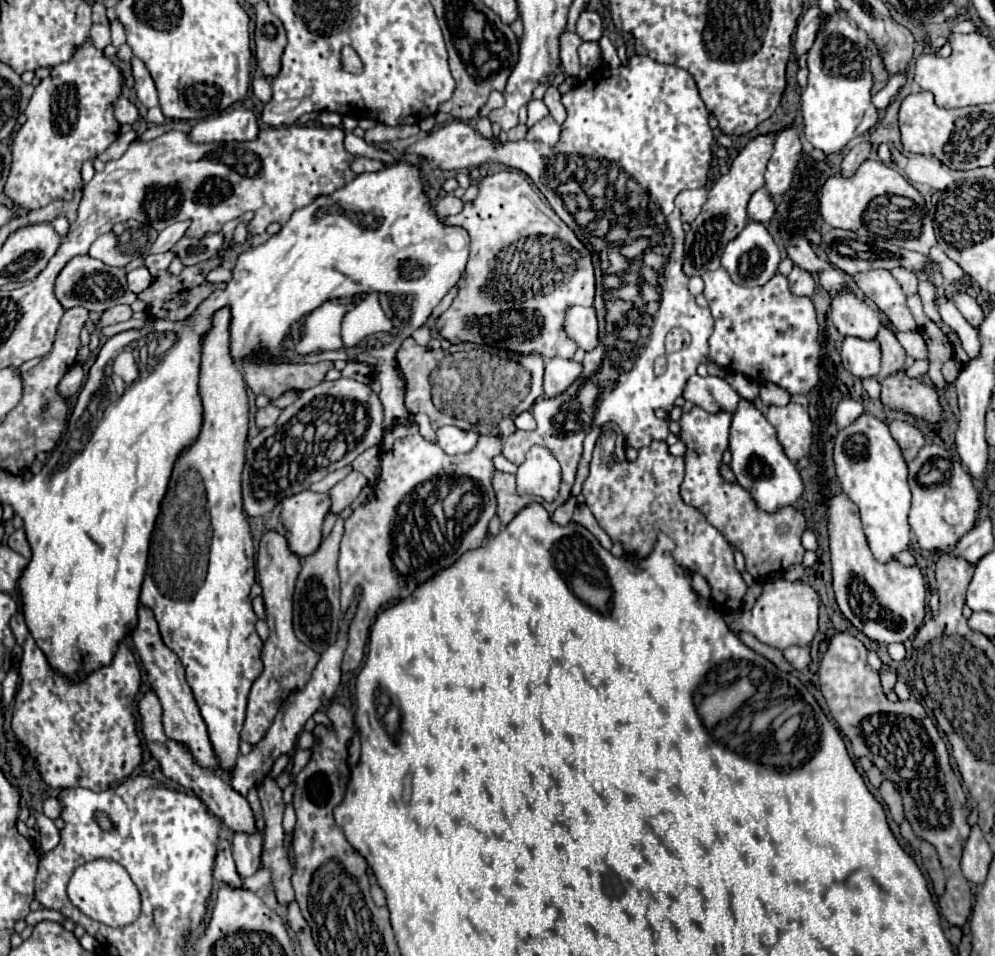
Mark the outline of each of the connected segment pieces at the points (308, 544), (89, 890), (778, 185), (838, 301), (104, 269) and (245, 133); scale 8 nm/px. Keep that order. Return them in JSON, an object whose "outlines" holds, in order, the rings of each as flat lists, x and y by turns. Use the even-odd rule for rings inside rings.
{"outlines":[[[306,489,284,499,280,507,280,523,288,533,288,547,296,557,300,557,300,561,304,561,320,545,322,523,330,509,330,497]],[[94,859,80,865,68,883,68,897,84,915,110,927,130,925,140,913,140,895,136,885,124,867,110,859]],[[798,125,786,127,774,143,774,153,768,163,768,171,764,175,766,179,766,191,770,197,782,195,792,181,794,165,798,163,798,153,802,151,802,139]],[[844,293,832,299,832,321,844,337,876,339,880,329,880,313,862,297]],[[90,255,74,257,72,261,66,263,66,267,56,277,54,295,62,303,64,309,82,305,88,311,96,311,96,313,102,313,102,311,118,305,118,303,128,303,130,305,130,303,136,301,136,295,126,289,126,275,124,275,124,271,118,269,118,267,104,265,102,261,92,259]],[[234,109,224,115,198,121,192,127,192,141,210,143,210,141,254,141,258,137,258,117,248,109]]]}

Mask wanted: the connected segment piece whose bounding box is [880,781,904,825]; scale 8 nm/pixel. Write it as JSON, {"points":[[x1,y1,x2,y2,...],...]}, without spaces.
{"points":[[882,781,880,795,882,795,884,803,888,805,888,811,890,811,892,819,900,825,904,821,904,811,902,811,902,799,900,799,900,793,898,793,896,785,892,781]]}

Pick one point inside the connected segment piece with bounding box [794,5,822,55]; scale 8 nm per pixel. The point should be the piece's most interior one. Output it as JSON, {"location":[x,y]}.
{"location":[808,25]}

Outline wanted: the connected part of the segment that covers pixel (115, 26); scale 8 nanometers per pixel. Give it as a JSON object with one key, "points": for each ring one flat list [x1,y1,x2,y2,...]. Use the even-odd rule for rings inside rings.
{"points":[[115,18,110,24,112,44,116,47,126,43,126,34,123,25]]}

